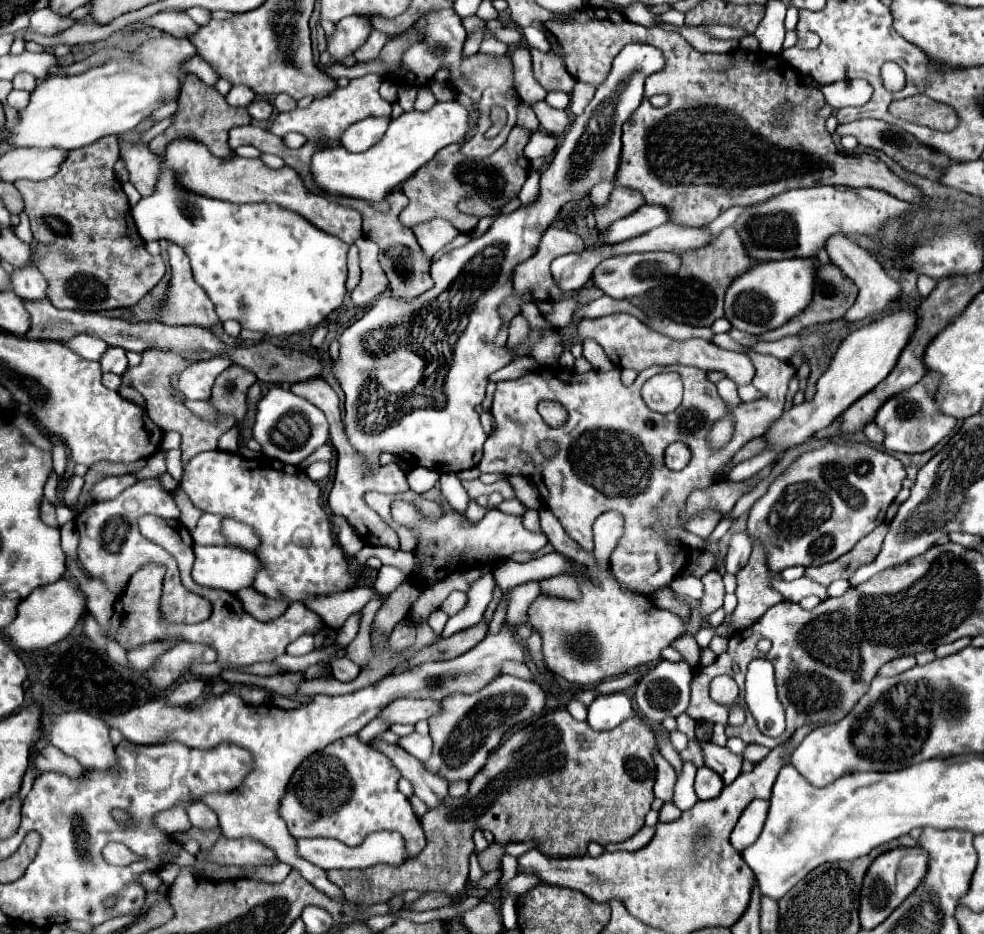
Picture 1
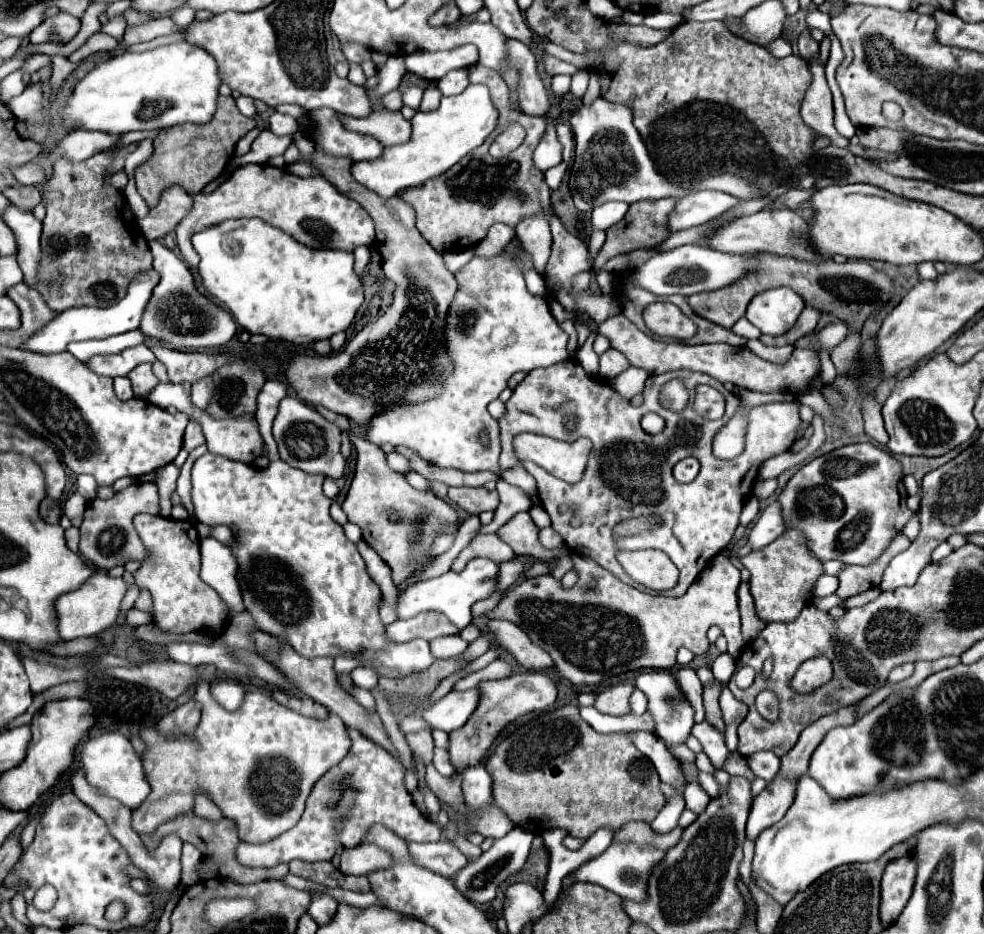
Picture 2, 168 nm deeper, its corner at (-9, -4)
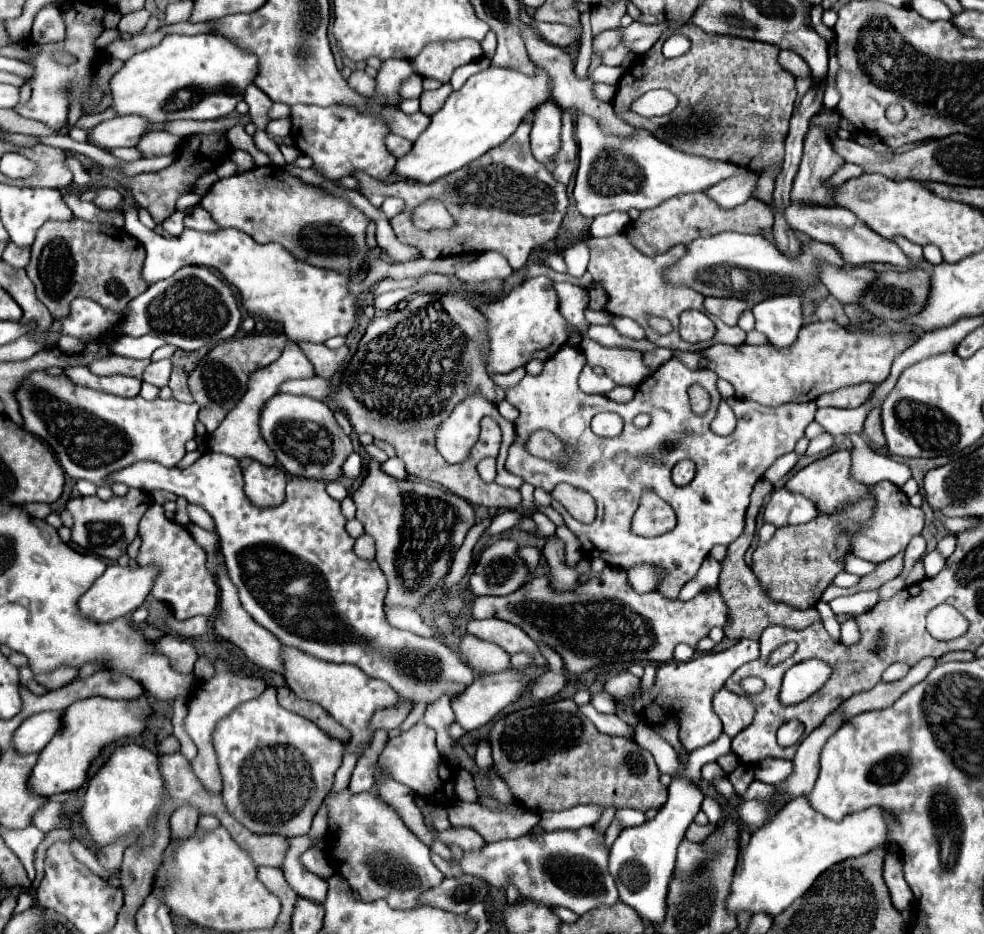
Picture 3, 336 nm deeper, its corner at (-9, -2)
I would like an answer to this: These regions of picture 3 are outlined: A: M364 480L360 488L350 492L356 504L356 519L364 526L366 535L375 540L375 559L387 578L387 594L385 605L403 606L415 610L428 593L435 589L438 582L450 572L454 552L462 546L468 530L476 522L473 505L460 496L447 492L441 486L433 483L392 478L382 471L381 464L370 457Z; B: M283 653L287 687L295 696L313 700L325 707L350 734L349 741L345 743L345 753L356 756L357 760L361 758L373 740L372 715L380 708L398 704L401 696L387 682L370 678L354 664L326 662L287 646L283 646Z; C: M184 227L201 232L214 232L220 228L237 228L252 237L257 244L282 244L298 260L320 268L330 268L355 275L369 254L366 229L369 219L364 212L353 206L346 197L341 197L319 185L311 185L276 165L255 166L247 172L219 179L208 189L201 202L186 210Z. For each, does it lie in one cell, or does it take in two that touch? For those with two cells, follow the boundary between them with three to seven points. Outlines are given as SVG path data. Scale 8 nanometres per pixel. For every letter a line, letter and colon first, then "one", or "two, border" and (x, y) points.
A: one
B: one
C: two, border (199, 203), (209, 216), (219, 228)

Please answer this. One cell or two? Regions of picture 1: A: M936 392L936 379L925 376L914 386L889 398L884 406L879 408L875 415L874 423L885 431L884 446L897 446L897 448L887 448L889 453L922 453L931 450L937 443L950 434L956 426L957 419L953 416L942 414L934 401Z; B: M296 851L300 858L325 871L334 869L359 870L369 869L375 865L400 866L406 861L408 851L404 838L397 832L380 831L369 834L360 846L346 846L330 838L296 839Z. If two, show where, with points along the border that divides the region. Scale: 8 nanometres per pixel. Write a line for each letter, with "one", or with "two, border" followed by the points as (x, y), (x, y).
A: one
B: one

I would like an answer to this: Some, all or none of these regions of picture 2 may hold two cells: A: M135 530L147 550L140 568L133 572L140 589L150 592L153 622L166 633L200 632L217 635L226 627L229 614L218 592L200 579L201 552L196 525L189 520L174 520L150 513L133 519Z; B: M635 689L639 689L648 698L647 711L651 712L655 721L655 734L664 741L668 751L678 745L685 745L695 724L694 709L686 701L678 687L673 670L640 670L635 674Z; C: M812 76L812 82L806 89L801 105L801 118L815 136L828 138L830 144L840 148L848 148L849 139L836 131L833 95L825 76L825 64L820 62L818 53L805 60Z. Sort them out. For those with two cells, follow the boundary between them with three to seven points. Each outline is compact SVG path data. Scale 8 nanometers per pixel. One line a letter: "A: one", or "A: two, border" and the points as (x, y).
A: one
B: one
C: one

